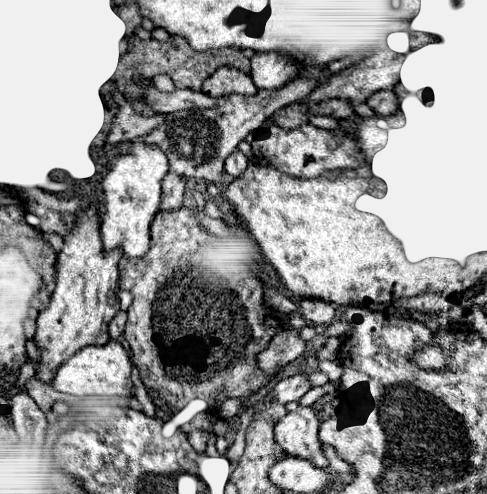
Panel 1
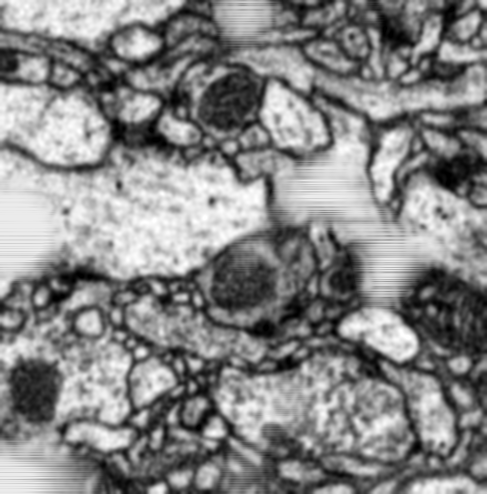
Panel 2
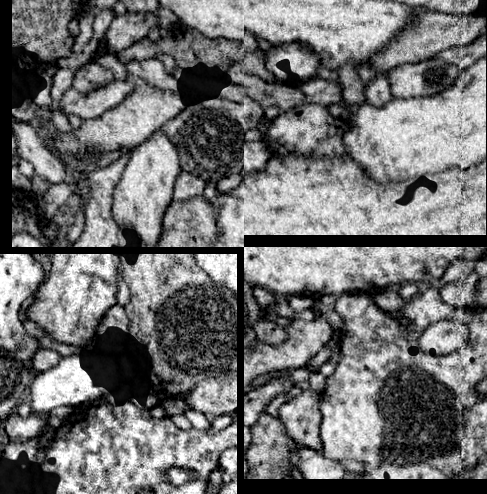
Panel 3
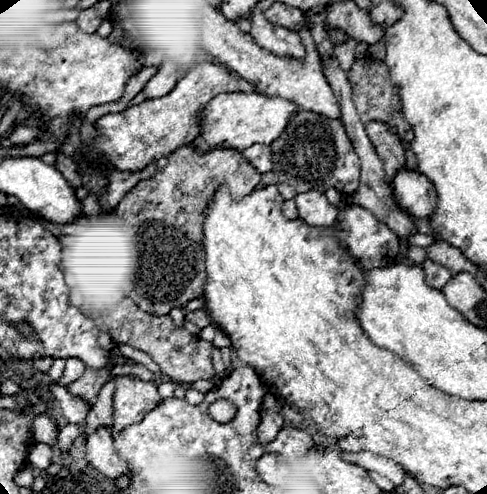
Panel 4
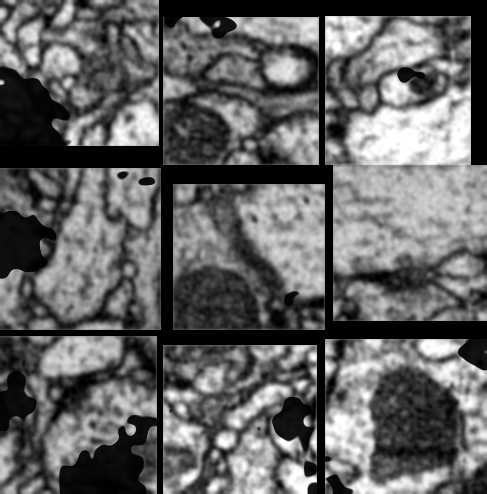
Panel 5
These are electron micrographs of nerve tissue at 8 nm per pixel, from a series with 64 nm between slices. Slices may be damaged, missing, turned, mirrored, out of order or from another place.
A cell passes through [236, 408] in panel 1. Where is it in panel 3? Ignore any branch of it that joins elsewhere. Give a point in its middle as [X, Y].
[268, 331]

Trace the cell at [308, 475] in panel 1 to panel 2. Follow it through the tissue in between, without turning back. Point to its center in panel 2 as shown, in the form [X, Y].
[99, 439]

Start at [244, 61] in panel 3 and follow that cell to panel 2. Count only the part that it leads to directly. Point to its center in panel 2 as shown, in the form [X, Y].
[178, 28]

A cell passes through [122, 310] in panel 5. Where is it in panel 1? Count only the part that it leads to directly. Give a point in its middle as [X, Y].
[116, 328]

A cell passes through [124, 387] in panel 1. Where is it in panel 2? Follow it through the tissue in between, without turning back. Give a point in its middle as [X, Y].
[371, 327]

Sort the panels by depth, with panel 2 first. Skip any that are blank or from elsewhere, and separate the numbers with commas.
2, 4, 3, 5, 1

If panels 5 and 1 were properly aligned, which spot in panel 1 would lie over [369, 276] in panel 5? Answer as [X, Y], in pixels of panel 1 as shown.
[356, 305]

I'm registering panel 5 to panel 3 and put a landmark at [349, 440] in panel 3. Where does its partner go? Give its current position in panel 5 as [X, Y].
[347, 444]

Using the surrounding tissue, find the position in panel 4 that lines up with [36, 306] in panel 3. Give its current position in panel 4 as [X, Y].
[83, 116]

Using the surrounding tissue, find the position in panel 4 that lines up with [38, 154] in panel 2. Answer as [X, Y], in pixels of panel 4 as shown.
[387, 345]

